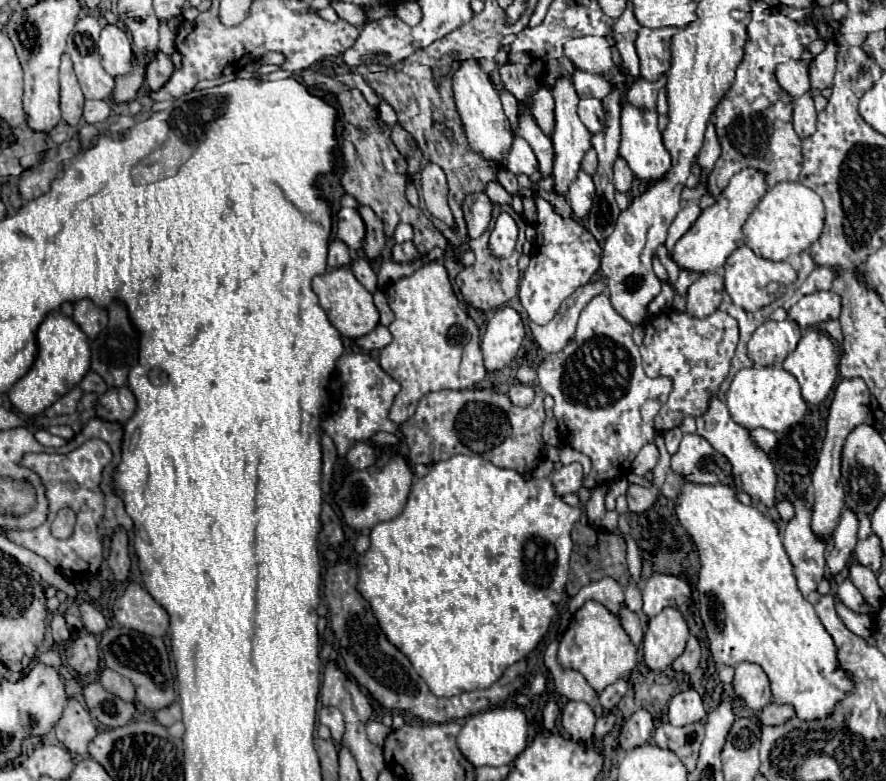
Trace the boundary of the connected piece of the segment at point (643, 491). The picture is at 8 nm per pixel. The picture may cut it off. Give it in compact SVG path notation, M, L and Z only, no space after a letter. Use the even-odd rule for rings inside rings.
M630 484L628 486L628 492L626 492L628 508L632 512L636 512L636 514L646 512L654 504L656 494L658 494L656 488L644 488L644 486L638 486L638 484Z

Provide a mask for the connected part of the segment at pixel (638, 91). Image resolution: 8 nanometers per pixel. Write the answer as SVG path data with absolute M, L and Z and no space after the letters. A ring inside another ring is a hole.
M660 76L656 82L648 82L644 78L638 78L630 90L626 92L626 100L642 110L656 110L656 96L666 86L666 76Z

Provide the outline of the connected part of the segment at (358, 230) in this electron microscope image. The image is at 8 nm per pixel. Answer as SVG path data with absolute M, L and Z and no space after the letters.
M342 208L338 214L338 238L352 250L360 250L366 236L366 224L354 208Z

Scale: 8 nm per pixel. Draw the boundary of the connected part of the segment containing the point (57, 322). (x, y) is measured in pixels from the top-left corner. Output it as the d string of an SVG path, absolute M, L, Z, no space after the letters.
M52 312L40 324L36 336L38 336L36 362L30 368L30 372L24 378L20 378L8 392L10 402L26 416L42 414L60 396L64 396L70 388L74 388L84 378L84 374L90 370L88 338L72 318L66 318L60 312Z

